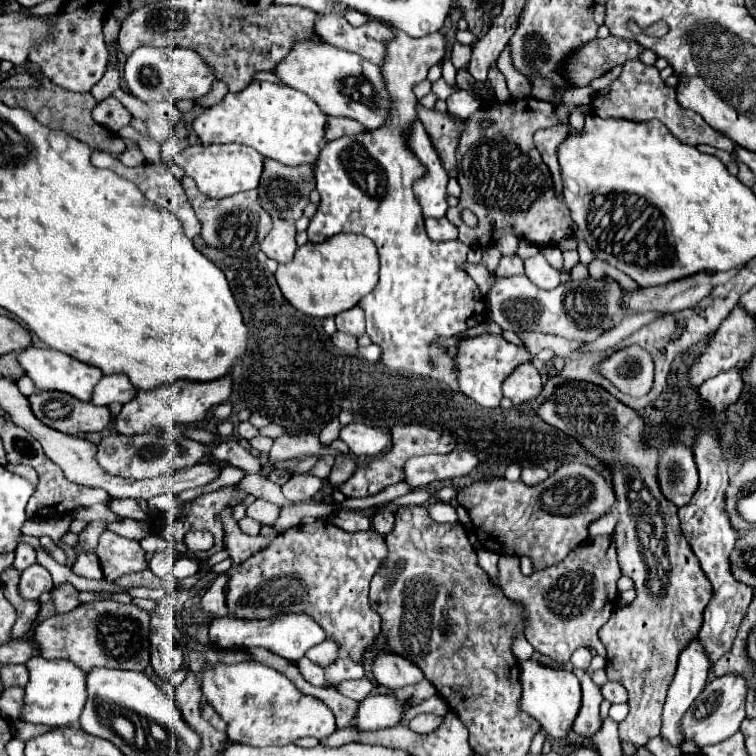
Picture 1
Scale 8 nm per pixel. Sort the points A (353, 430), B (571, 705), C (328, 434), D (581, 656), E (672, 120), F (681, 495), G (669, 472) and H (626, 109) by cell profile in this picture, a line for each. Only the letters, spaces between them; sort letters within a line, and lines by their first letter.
A
B
C
D
E H
F G

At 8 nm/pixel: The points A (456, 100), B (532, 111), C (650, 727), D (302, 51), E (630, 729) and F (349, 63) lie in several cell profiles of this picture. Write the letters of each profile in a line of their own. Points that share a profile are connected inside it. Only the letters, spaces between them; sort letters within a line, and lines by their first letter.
A
B
C E
D F

